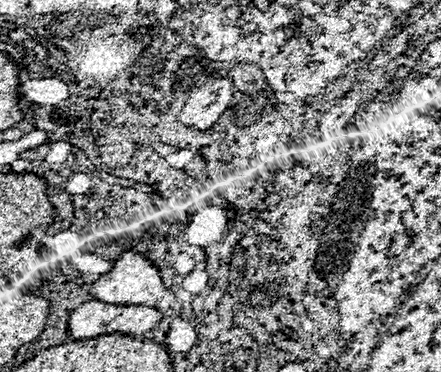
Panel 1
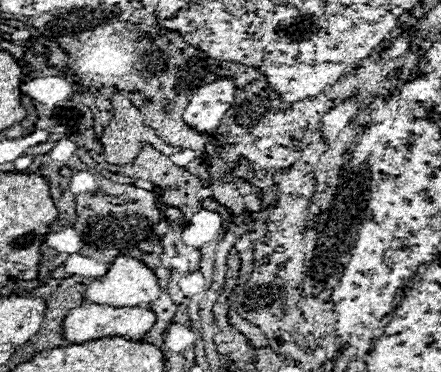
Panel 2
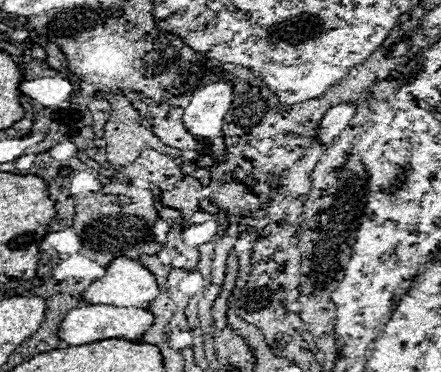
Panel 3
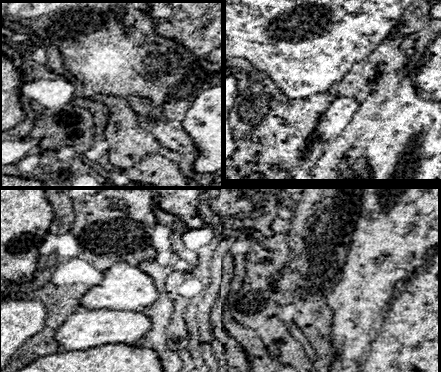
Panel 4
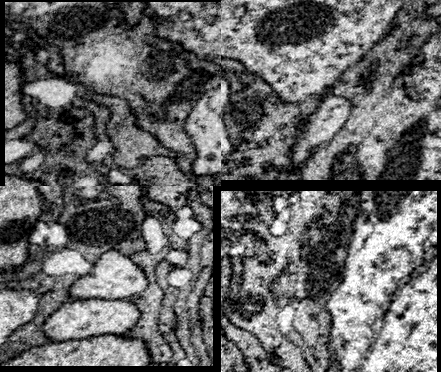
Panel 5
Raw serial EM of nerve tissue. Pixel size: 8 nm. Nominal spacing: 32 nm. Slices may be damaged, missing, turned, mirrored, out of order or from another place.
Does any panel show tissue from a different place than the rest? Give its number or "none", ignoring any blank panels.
none

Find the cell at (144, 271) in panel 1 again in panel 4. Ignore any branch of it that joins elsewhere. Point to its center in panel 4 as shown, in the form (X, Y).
(124, 287)

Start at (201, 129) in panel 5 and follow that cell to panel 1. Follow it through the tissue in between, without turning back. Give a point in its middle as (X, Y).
(202, 110)

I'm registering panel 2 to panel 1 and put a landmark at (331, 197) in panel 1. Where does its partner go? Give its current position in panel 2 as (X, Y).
(328, 199)

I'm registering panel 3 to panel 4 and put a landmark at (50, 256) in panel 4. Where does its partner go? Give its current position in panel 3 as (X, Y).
(50, 252)

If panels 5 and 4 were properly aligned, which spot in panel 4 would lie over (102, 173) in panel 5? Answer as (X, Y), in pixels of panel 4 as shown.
(100, 173)

